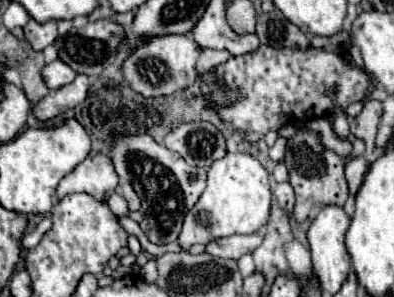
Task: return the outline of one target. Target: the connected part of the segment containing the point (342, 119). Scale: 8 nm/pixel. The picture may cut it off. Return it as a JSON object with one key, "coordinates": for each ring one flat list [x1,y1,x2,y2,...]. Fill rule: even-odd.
{"coordinates":[[334,110,334,124,332,124,332,128,334,128,334,132,338,134,338,138,346,138,350,132,348,132,348,118,344,116,344,112,342,110]]}

